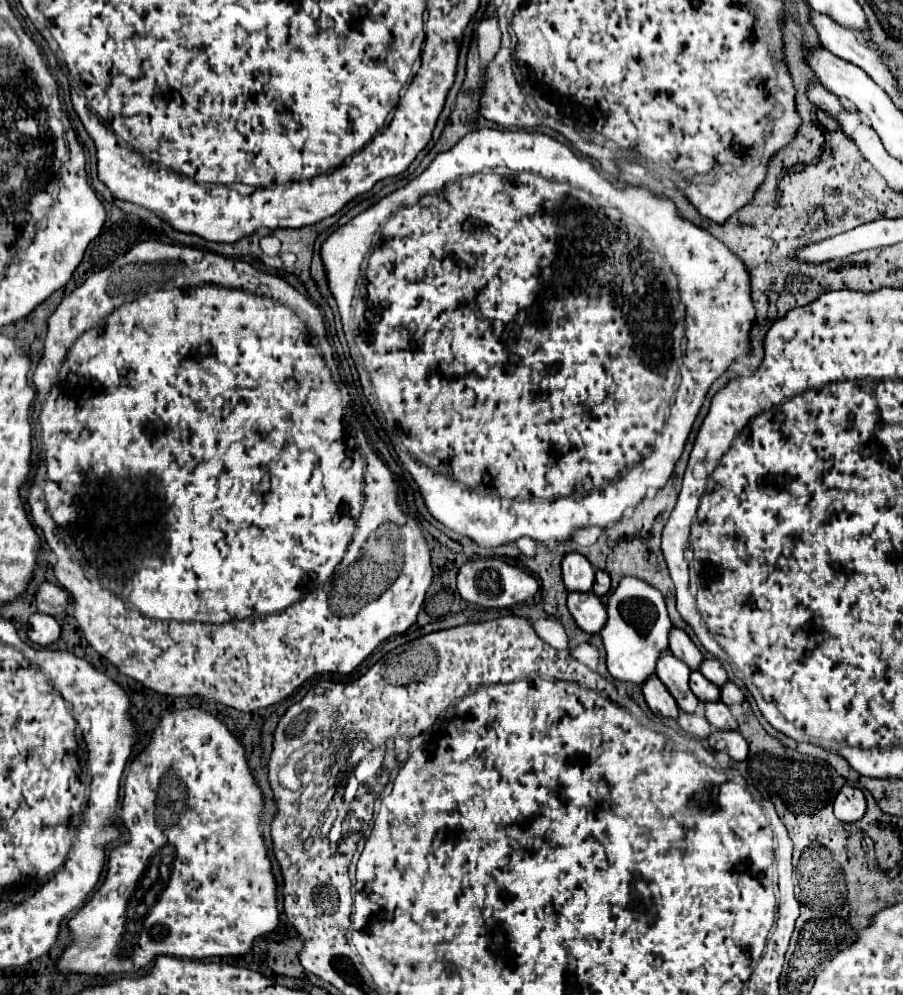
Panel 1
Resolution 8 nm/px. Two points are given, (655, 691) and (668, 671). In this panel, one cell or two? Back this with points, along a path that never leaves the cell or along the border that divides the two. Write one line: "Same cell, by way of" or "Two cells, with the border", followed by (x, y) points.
Two cells, with the border (657, 676), (669, 689), (680, 709)

